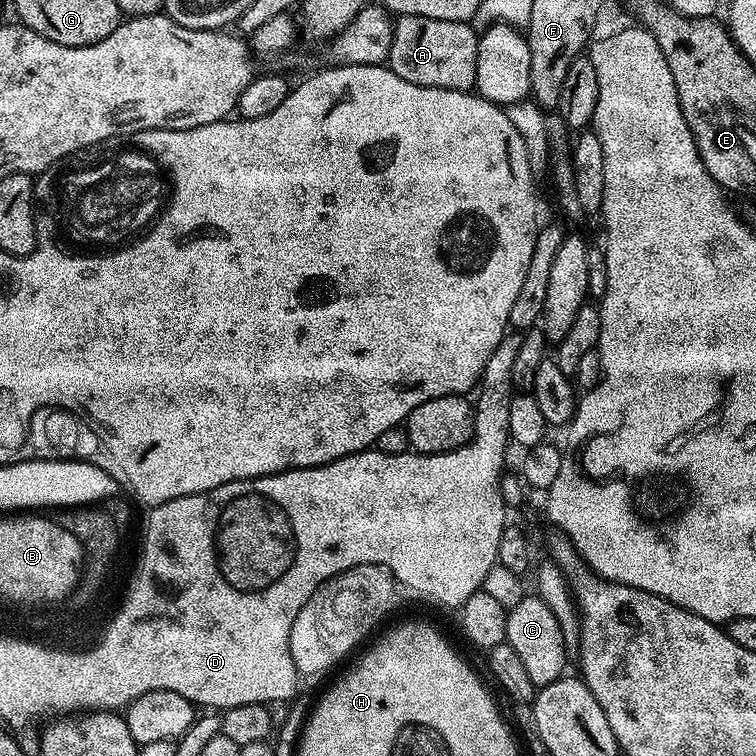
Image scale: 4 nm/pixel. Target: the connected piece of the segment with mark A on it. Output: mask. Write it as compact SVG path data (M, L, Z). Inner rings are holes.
M396 16L386 64L398 78L418 86L471 92L476 86L479 40L477 29L463 20Z

